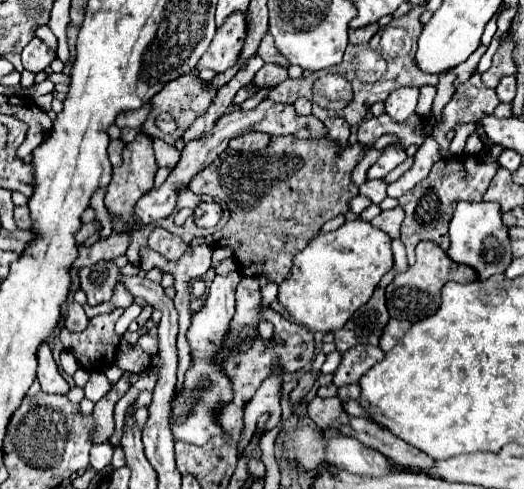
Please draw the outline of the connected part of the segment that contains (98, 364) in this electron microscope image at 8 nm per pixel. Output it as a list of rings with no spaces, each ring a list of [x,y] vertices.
[[[113,309],[111,313],[97,315],[89,321],[83,333],[61,331],[61,341],[67,351],[71,351],[77,363],[87,371],[105,371],[113,361],[119,345],[119,335],[115,333],[115,323],[123,315],[123,309]]]

